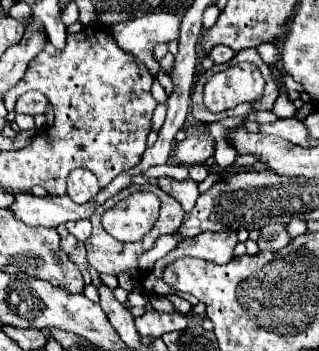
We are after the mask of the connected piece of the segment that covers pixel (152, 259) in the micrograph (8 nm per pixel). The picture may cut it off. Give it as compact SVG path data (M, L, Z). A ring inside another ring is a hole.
M171 234L171 236L161 236L157 242L155 242L155 246L145 254L145 256L141 256L141 268L151 268L159 258L163 258L169 250L173 250L179 242L183 240L183 236L181 234Z

